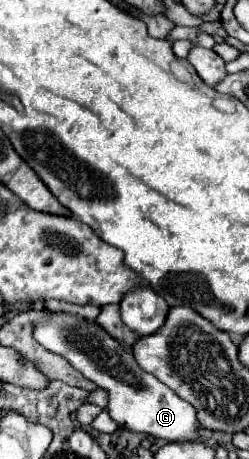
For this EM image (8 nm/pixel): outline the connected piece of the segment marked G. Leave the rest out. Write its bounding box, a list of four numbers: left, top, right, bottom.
[34,313,204,443]

